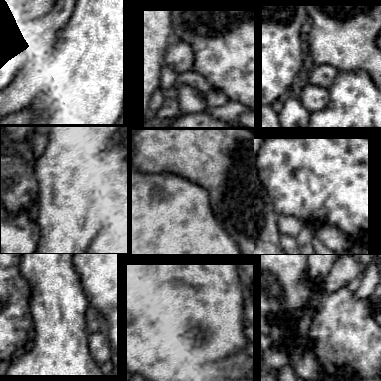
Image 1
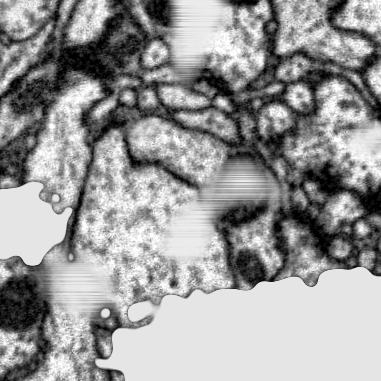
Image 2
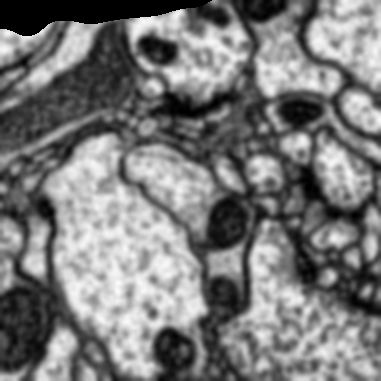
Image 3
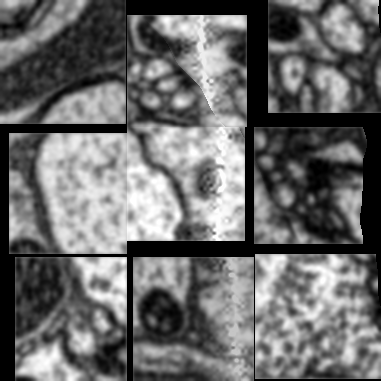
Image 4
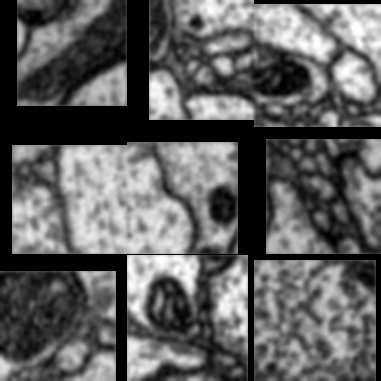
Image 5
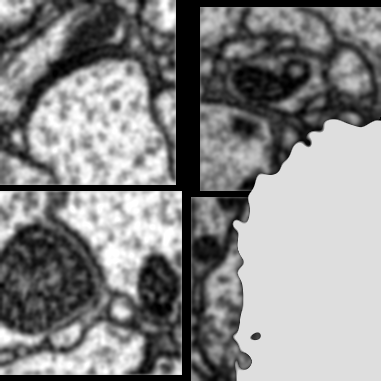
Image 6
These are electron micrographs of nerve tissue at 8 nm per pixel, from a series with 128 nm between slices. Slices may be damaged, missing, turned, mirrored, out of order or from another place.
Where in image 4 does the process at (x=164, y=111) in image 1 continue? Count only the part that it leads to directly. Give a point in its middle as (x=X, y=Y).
(x=150, y=100)

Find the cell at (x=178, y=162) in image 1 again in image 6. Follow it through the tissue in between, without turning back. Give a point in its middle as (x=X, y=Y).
(x=233, y=149)

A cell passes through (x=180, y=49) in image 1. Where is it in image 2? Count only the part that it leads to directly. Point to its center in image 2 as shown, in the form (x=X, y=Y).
(x=156, y=53)

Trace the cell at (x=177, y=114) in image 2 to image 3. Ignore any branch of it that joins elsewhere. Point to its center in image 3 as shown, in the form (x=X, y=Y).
(x=228, y=174)

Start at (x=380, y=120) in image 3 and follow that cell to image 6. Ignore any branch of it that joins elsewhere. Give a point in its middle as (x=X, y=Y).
(x=350, y=74)

